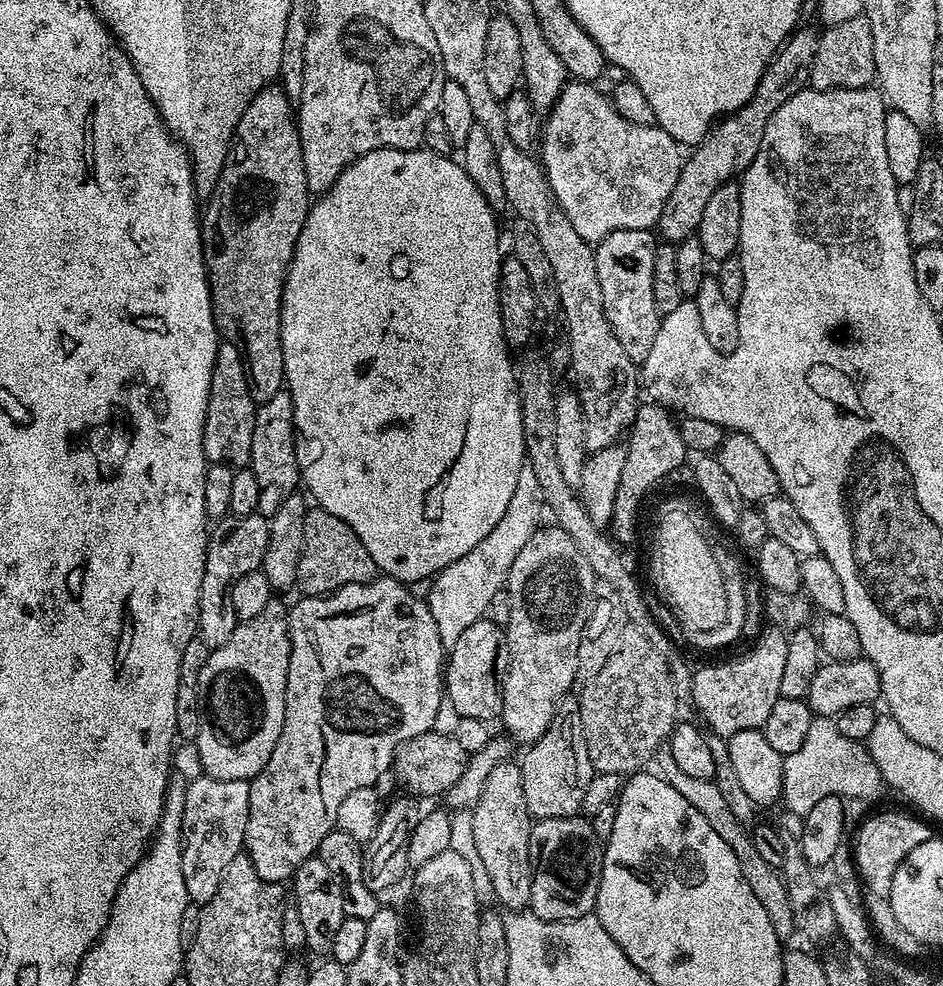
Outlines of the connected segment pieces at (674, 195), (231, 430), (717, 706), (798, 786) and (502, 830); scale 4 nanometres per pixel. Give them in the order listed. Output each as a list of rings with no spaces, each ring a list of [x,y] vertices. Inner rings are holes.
[[[797,27],[774,54],[750,102],[746,102],[736,112],[729,112],[713,124],[708,135],[693,151],[697,152],[681,163],[678,182],[674,182],[674,190],[670,190],[666,206],[662,206],[662,218],[658,225],[659,235],[665,241],[679,242],[699,233],[702,213],[710,203],[710,198],[720,187],[733,179],[735,172],[736,175],[743,173],[744,169],[750,166],[750,162],[754,162],[762,146],[766,122],[774,118],[774,110],[778,110],[782,102],[790,102],[790,98],[794,98],[794,94],[798,94],[803,88],[809,87],[810,70],[814,70],[814,54],[818,54],[820,32],[804,27]]]
[[[221,342],[214,358],[214,370],[210,378],[210,398],[206,410],[206,422],[202,434],[204,459],[209,464],[244,466],[250,458],[250,442],[254,442],[254,418],[256,403],[248,385],[248,369],[244,355],[233,344]]]
[[[778,627],[766,628],[745,656],[728,660],[725,664],[697,667],[693,671],[690,703],[700,711],[708,732],[717,732],[727,738],[742,730],[763,729],[774,702],[780,700],[789,633]]]
[[[813,717],[802,749],[784,757],[781,799],[787,811],[800,816],[805,816],[819,799],[828,796],[839,795],[849,801],[872,800],[881,790],[884,790],[881,771],[867,747],[861,741],[844,738],[838,733],[833,717]]]
[[[509,762],[494,766],[490,778],[486,778],[482,798],[478,798],[478,802],[470,811],[474,818],[474,846],[478,846],[478,858],[488,875],[491,895],[496,895],[497,902],[505,904],[508,910],[527,909],[532,881],[530,834],[534,821],[532,815],[526,810],[526,794],[522,794],[522,774],[519,763]]]

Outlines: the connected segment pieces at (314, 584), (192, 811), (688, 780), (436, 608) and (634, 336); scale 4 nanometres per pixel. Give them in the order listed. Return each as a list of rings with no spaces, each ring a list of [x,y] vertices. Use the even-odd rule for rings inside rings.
[[[309,507],[306,527],[302,529],[302,558],[298,562],[296,584],[306,596],[327,596],[347,584],[368,584],[377,579],[378,569],[370,550],[362,546],[358,534],[342,518],[334,518],[324,508]]]
[[[203,774],[197,776],[197,780],[187,781],[180,845],[186,894],[191,903],[203,906],[214,898],[214,894],[218,894],[218,886],[222,886],[222,878],[230,862],[241,855],[250,814],[250,783],[246,780],[210,778]]]
[[[662,747],[652,755],[646,765],[646,770],[652,777],[656,777],[666,782],[667,785],[673,786],[682,798],[686,799],[690,805],[710,824],[718,836],[722,838],[731,850],[734,851],[735,857],[738,859],[738,866],[741,867],[742,878],[749,883],[751,893],[754,898],[758,899],[766,909],[766,914],[770,917],[770,924],[774,928],[774,932],[778,935],[781,942],[788,942],[791,936],[795,935],[795,924],[793,922],[793,908],[790,904],[789,894],[785,888],[783,875],[775,868],[770,866],[768,862],[763,861],[763,857],[759,855],[759,851],[755,849],[753,838],[749,829],[738,822],[738,818],[734,816],[730,806],[727,805],[726,798],[718,788],[716,782],[711,779],[700,779],[687,776],[679,769],[674,761],[674,756],[670,754],[668,748]]]
[[[526,462],[518,474],[518,486],[514,486],[514,494],[510,497],[510,506],[506,506],[506,514],[502,514],[502,522],[470,550],[470,554],[462,554],[458,562],[450,562],[431,581],[426,603],[430,614],[434,614],[434,626],[438,626],[438,634],[442,638],[445,649],[450,650],[458,638],[474,622],[485,619],[490,598],[498,594],[507,585],[508,571],[514,566],[514,558],[518,558],[518,550],[530,542],[530,538],[541,527],[540,515],[545,515],[546,505],[542,498],[542,486],[534,470]]]
[[[647,228],[614,230],[594,248],[606,318],[626,354],[635,362],[643,362],[650,354],[661,318],[654,302],[654,254],[658,240],[652,235]]]

